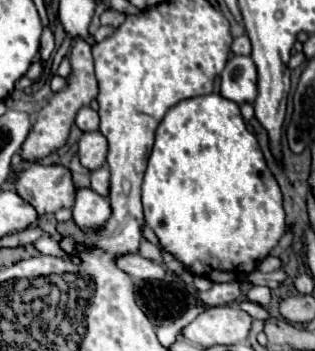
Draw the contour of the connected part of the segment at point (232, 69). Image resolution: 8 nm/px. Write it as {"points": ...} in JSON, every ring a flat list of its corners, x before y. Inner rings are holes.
{"points":[[233,56,221,74,221,96,237,104,257,96,257,68,249,56]]}

